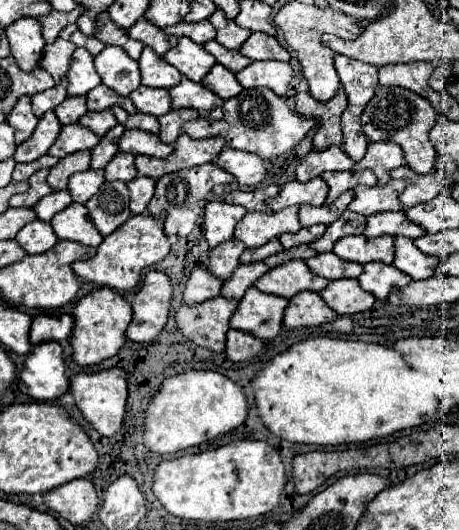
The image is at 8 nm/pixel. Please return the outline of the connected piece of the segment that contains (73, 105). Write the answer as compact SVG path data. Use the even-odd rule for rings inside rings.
M66 97L56 109L56 117L60 125L72 125L86 113L86 97Z

